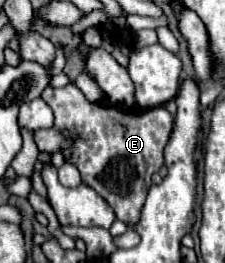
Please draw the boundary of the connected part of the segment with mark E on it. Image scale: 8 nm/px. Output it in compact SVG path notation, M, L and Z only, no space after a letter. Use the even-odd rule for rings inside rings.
M74 84L64 88L48 86L42 92L42 100L54 112L54 126L34 132L38 150L46 154L62 152L64 160L80 170L82 182L108 202L116 218L134 226L140 220L146 192L152 186L152 174L164 164L162 150L170 138L174 118L164 106L156 106L148 110L122 110L122 122L118 122L112 118L110 106L88 102ZM66 130L76 136L74 142L64 136Z

